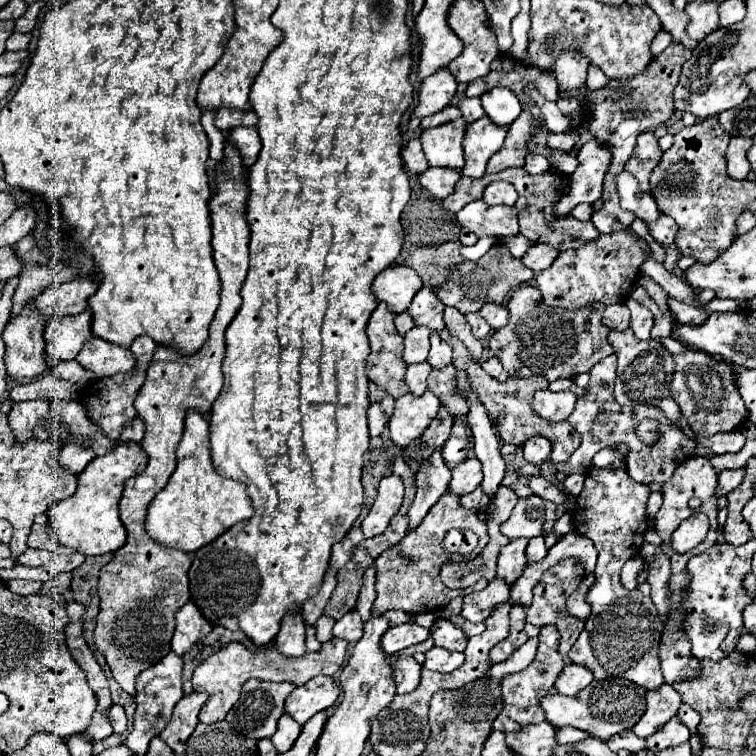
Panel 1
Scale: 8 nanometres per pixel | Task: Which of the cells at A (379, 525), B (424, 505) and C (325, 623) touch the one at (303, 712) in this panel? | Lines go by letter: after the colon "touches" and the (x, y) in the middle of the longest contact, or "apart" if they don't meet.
A: apart
B: apart
C: apart

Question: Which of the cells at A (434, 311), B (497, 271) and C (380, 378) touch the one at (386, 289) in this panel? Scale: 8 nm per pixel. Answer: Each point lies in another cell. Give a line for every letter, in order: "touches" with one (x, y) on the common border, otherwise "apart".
A: touches (413, 297)
B: touches (415, 271)
C: touches (387, 307)

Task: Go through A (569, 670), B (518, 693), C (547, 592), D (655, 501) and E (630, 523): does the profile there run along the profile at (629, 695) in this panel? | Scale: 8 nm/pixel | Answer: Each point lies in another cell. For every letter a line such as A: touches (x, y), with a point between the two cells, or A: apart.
A: touches (573, 695)
B: touches (542, 707)
C: apart
D: apart
E: touches (612, 676)

